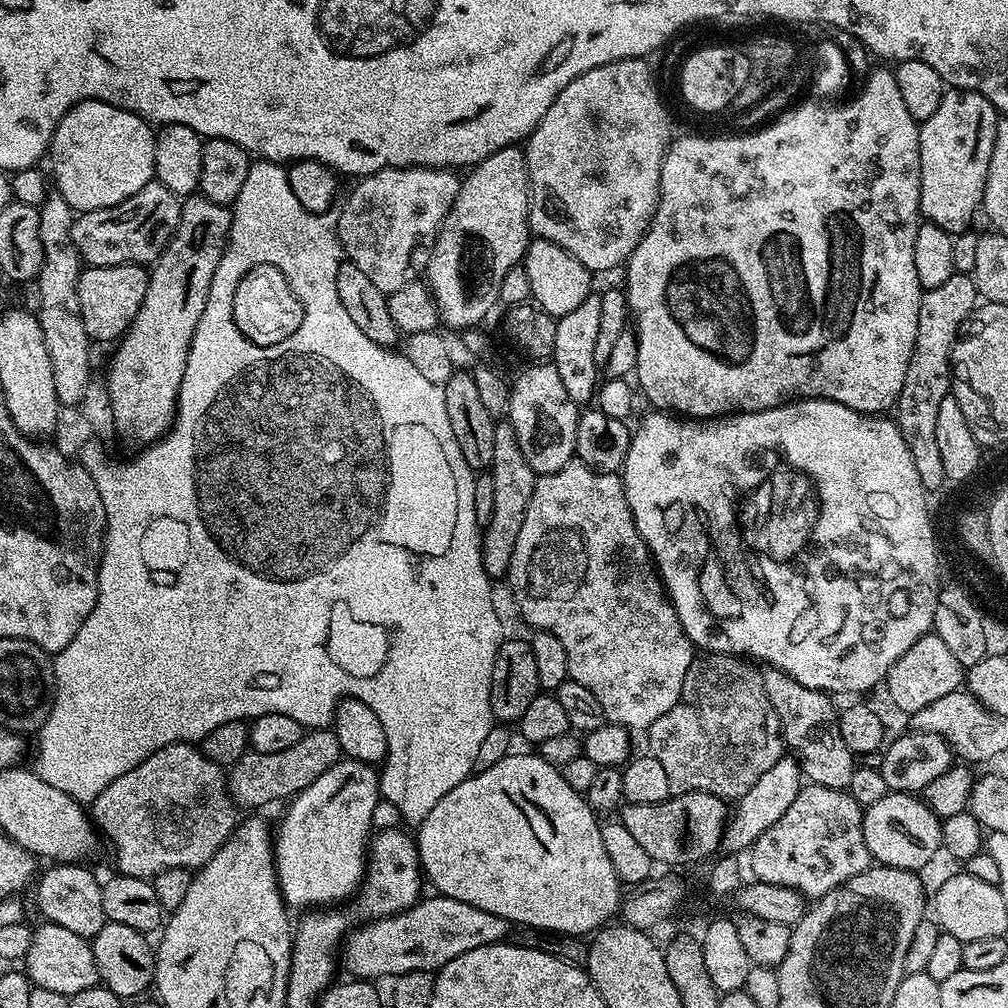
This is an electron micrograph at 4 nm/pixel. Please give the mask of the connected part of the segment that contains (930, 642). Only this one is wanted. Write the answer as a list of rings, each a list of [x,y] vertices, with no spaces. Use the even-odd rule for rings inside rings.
[[[929,634],[918,638],[918,642],[914,642],[914,646],[910,646],[910,650],[906,650],[906,654],[902,654],[894,666],[890,666],[886,689],[888,688],[888,696],[898,711],[914,714],[938,702],[938,698],[946,698],[946,694],[961,691],[965,673],[964,665],[958,662],[958,658],[954,658],[954,653],[946,647],[946,642],[942,642],[942,638],[935,634]]]

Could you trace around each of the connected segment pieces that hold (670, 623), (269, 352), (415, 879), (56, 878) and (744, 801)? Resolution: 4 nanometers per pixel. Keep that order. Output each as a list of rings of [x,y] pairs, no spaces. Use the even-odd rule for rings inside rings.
[[[572,459],[562,470],[554,474],[546,474],[537,479],[534,486],[534,494],[526,506],[526,518],[522,518],[522,530],[518,530],[518,542],[514,542],[514,554],[510,558],[506,583],[512,587],[516,595],[516,604],[524,615],[524,620],[536,630],[543,630],[554,634],[562,647],[566,649],[568,659],[568,675],[571,679],[577,680],[594,698],[598,698],[598,706],[602,706],[605,721],[620,724],[629,730],[646,730],[655,720],[662,718],[674,702],[682,694],[682,682],[686,678],[686,670],[690,670],[694,659],[694,645],[682,622],[678,622],[678,614],[672,605],[672,599],[668,597],[664,582],[652,559],[642,534],[638,534],[638,526],[632,517],[630,506],[626,502],[624,493],[624,481],[619,475],[610,472],[595,472],[592,468],[586,467],[582,461]]]
[[[220,292],[220,298],[210,298],[210,299],[212,299],[212,316],[202,316],[202,318],[201,318],[201,319],[200,319],[200,321],[199,321],[199,322],[198,322],[198,326],[197,326],[197,327],[196,327],[196,333],[195,333],[195,334],[194,334],[194,338],[193,338],[193,339],[192,339],[192,345],[191,345],[191,346],[190,346],[190,354],[189,354],[189,355],[188,355],[188,361],[187,361],[187,362],[186,362],[186,374],[185,374],[185,375],[184,375],[184,377],[183,377],[183,378],[182,378],[182,386],[181,386],[181,387],[180,387],[180,398],[179,398],[179,400],[177,400],[177,401],[176,401],[176,418],[175,418],[175,420],[173,420],[173,421],[172,421],[172,427],[171,427],[171,428],[169,428],[169,429],[168,429],[168,431],[167,431],[167,432],[165,432],[165,433],[164,433],[164,435],[163,435],[163,436],[161,436],[161,437],[160,437],[160,439],[159,439],[159,440],[157,440],[157,441],[155,441],[155,442],[153,442],[153,443],[151,443],[151,444],[149,444],[149,445],[147,445],[147,447],[145,447],[145,448],[144,448],[144,449],[143,449],[143,451],[141,451],[141,452],[144,452],[144,453],[142,453],[142,454],[141,454],[141,456],[140,456],[140,457],[138,457],[138,458],[137,458],[137,460],[132,460],[132,461],[130,461],[130,462],[129,462],[129,464],[124,464],[124,465],[120,465],[120,464],[110,464],[110,463],[109,463],[109,462],[108,462],[108,458],[107,458],[107,456],[106,456],[106,455],[105,455],[105,454],[104,454],[104,448],[103,448],[103,446],[102,446],[102,445],[100,445],[100,444],[99,444],[99,442],[98,442],[98,441],[96,441],[96,440],[88,440],[88,441],[86,441],[86,442],[85,442],[85,444],[84,444],[84,449],[82,449],[82,450],[81,450],[81,452],[80,452],[80,456],[79,456],[79,455],[78,455],[78,460],[79,460],[79,463],[81,463],[81,464],[83,464],[83,465],[84,465],[84,469],[86,469],[86,470],[87,470],[87,472],[88,472],[88,473],[89,473],[89,474],[90,474],[90,478],[94,478],[94,486],[98,486],[98,494],[99,494],[99,495],[100,495],[100,497],[101,497],[101,498],[102,498],[102,506],[103,506],[103,507],[104,507],[104,509],[105,509],[105,510],[106,510],[106,522],[105,522],[105,523],[104,523],[104,527],[105,527],[105,530],[104,530],[104,542],[103,542],[103,545],[102,545],[102,551],[101,551],[101,553],[100,553],[100,567],[99,567],[99,568],[97,568],[97,569],[96,569],[96,573],[97,573],[97,574],[98,574],[98,598],[97,598],[97,599],[96,599],[96,601],[95,601],[95,602],[94,602],[94,610],[90,610],[90,614],[89,614],[89,615],[88,615],[88,617],[87,617],[87,618],[86,618],[86,622],[82,622],[82,626],[81,626],[81,627],[80,627],[80,629],[79,629],[79,630],[78,630],[78,634],[74,634],[74,638],[70,638],[70,642],[69,642],[69,643],[68,643],[68,644],[67,644],[67,646],[65,646],[65,647],[64,647],[64,649],[62,649],[62,651],[60,651],[60,652],[58,652],[58,653],[55,653],[55,656],[54,656],[54,659],[53,659],[53,660],[52,660],[52,673],[53,673],[53,674],[54,674],[54,678],[55,678],[55,679],[56,679],[56,701],[55,701],[55,702],[54,702],[54,703],[52,703],[52,709],[51,709],[51,710],[50,710],[50,714],[49,714],[49,715],[48,715],[48,717],[47,717],[47,718],[46,718],[46,722],[45,722],[45,723],[44,723],[44,724],[43,724],[43,726],[41,726],[41,728],[40,728],[40,729],[39,729],[39,730],[38,730],[38,737],[39,737],[39,736],[40,736],[40,749],[38,749],[38,750],[37,750],[37,752],[36,752],[36,765],[34,765],[34,771],[35,771],[35,773],[36,773],[36,775],[38,775],[38,776],[40,776],[40,777],[41,777],[41,778],[42,778],[42,782],[50,782],[50,786],[54,786],[54,790],[62,790],[62,794],[70,794],[70,795],[71,795],[71,796],[73,796],[73,798],[74,798],[74,799],[75,799],[75,800],[77,800],[77,802],[78,802],[78,803],[80,803],[80,804],[82,804],[82,805],[85,805],[85,806],[88,806],[88,805],[91,805],[91,803],[92,803],[92,801],[94,801],[94,800],[96,800],[96,799],[97,799],[97,798],[98,798],[98,794],[102,794],[102,790],[106,790],[106,786],[110,786],[110,782],[114,782],[114,778],[122,778],[122,774],[126,774],[126,770],[134,770],[134,766],[138,766],[138,762],[142,762],[142,761],[143,761],[143,760],[145,760],[145,759],[146,759],[146,758],[150,758],[150,754],[154,754],[154,753],[155,753],[155,752],[157,752],[157,751],[158,751],[158,750],[162,750],[162,749],[163,749],[163,748],[165,748],[165,747],[166,747],[166,746],[170,746],[170,745],[171,745],[171,744],[183,744],[183,743],[185,743],[185,742],[199,742],[199,741],[201,741],[201,740],[203,740],[203,738],[204,738],[204,736],[205,736],[205,735],[206,735],[206,734],[210,734],[210,730],[218,730],[218,726],[222,726],[222,725],[223,725],[223,724],[225,724],[225,723],[226,723],[226,722],[234,722],[234,721],[235,721],[235,720],[242,720],[242,721],[245,721],[245,722],[251,722],[251,721],[253,721],[253,720],[255,720],[255,719],[256,719],[256,717],[258,717],[258,716],[265,716],[265,715],[266,715],[266,714],[286,714],[286,718],[294,718],[294,722],[298,722],[298,723],[299,723],[299,724],[301,724],[301,725],[302,725],[302,727],[304,727],[304,728],[305,728],[305,730],[324,730],[324,729],[327,729],[327,728],[328,728],[328,727],[329,727],[329,725],[331,725],[331,724],[332,724],[332,723],[333,723],[333,720],[334,720],[334,717],[335,717],[335,715],[336,715],[336,706],[337,706],[337,704],[339,704],[339,703],[340,703],[340,701],[341,701],[341,700],[343,700],[343,699],[345,699],[345,698],[351,698],[351,699],[354,699],[354,700],[361,700],[361,701],[362,701],[362,702],[366,702],[366,706],[370,706],[370,710],[374,710],[374,714],[378,714],[378,722],[382,722],[382,730],[386,730],[386,738],[387,738],[387,739],[388,739],[388,750],[389,750],[389,753],[390,753],[390,755],[389,755],[389,756],[388,756],[388,757],[387,757],[387,760],[386,760],[386,764],[389,764],[389,766],[390,766],[390,767],[392,767],[392,772],[393,772],[393,774],[394,774],[394,775],[396,775],[396,784],[388,784],[388,782],[384,782],[384,783],[381,783],[381,786],[380,786],[380,794],[381,794],[381,797],[383,797],[383,799],[384,799],[384,800],[385,800],[385,801],[387,801],[387,800],[389,800],[389,802],[390,802],[390,803],[392,803],[392,804],[393,804],[393,806],[394,806],[394,807],[396,807],[396,808],[397,808],[397,810],[398,810],[398,811],[400,811],[400,812],[401,812],[401,814],[402,814],[402,815],[404,815],[404,816],[405,816],[405,818],[406,818],[406,819],[408,819],[408,820],[413,820],[413,822],[419,822],[419,821],[421,821],[421,820],[424,820],[424,819],[425,819],[425,818],[426,818],[426,814],[430,814],[430,810],[434,810],[434,806],[438,806],[438,802],[442,802],[442,798],[446,798],[446,794],[450,794],[450,790],[454,790],[454,786],[458,786],[458,785],[459,785],[459,784],[460,784],[460,783],[462,783],[462,781],[464,781],[464,780],[467,780],[467,779],[468,779],[468,777],[469,777],[469,776],[471,776],[471,775],[473,775],[473,772],[474,772],[474,758],[478,758],[478,749],[480,749],[480,748],[481,748],[481,746],[482,746],[482,741],[483,741],[483,740],[484,740],[484,739],[486,739],[486,734],[490,734],[490,730],[491,730],[491,729],[492,729],[492,727],[493,727],[493,726],[494,726],[494,717],[493,717],[493,715],[492,715],[492,707],[491,707],[491,706],[490,706],[490,682],[491,682],[491,681],[492,681],[492,675],[493,675],[493,674],[494,674],[494,662],[495,662],[495,661],[496,661],[496,655],[497,655],[497,654],[498,654],[498,650],[499,650],[499,649],[500,649],[500,645],[501,645],[501,644],[503,644],[503,643],[504,643],[504,641],[505,641],[505,639],[506,639],[506,633],[504,633],[504,624],[503,624],[503,622],[502,622],[502,621],[500,621],[500,616],[499,616],[499,614],[498,614],[498,613],[496,613],[496,604],[495,604],[495,602],[494,602],[494,601],[492,601],[492,584],[493,584],[493,581],[492,581],[492,580],[491,580],[491,579],[490,579],[490,577],[489,577],[489,576],[488,576],[488,575],[487,575],[487,574],[486,574],[486,570],[485,570],[485,569],[484,569],[484,567],[483,567],[483,566],[482,566],[482,554],[481,554],[481,553],[480,553],[480,545],[481,545],[481,543],[482,543],[482,532],[481,532],[481,529],[480,529],[480,528],[479,528],[479,527],[478,527],[478,525],[477,525],[477,523],[476,523],[476,511],[475,511],[475,510],[474,510],[474,486],[475,486],[475,485],[476,485],[476,476],[475,476],[475,475],[474,475],[474,471],[472,471],[472,469],[471,469],[471,468],[470,468],[470,466],[468,466],[468,465],[467,465],[467,464],[466,464],[466,459],[465,459],[465,458],[463,458],[463,456],[462,456],[462,452],[461,452],[461,451],[460,451],[460,449],[459,449],[459,448],[458,448],[458,441],[457,441],[457,439],[456,439],[456,438],[454,438],[454,433],[453,433],[453,431],[452,431],[452,430],[451,430],[451,428],[450,428],[450,417],[448,417],[448,416],[447,416],[447,415],[446,415],[446,398],[445,398],[445,397],[444,397],[444,390],[443,390],[443,387],[441,387],[441,385],[438,385],[438,384],[435,384],[435,383],[434,383],[434,382],[430,382],[430,381],[429,381],[429,379],[425,379],[425,376],[424,376],[424,375],[421,375],[421,372],[419,372],[419,371],[417,371],[417,367],[415,367],[415,366],[412,366],[412,365],[411,365],[411,363],[410,363],[410,361],[408,361],[408,359],[407,359],[407,357],[406,357],[406,356],[405,356],[405,355],[404,355],[404,354],[401,354],[401,353],[400,353],[400,352],[399,352],[399,351],[398,351],[398,353],[396,353],[396,350],[389,350],[389,349],[388,349],[388,348],[387,348],[387,347],[384,347],[384,346],[382,346],[382,345],[378,345],[378,344],[376,344],[376,345],[374,345],[374,347],[372,347],[372,348],[364,348],[364,340],[356,340],[356,364],[348,364],[348,372],[340,372],[340,370],[344,370],[344,368],[340,368],[340,356],[324,356],[324,340],[308,340],[308,332],[300,332],[300,340],[287,340],[287,338],[285,338],[285,339],[283,339],[283,340],[282,340],[282,342],[283,342],[283,343],[284,343],[284,348],[272,348],[272,347],[271,347],[271,346],[268,346],[268,345],[267,345],[267,344],[266,344],[266,345],[256,345],[256,344],[255,344],[255,342],[254,342],[254,341],[251,341],[251,340],[250,340],[250,338],[248,338],[248,337],[247,337],[247,336],[246,336],[246,334],[244,334],[244,333],[243,333],[243,332],[242,332],[242,330],[241,330],[241,325],[240,325],[240,323],[237,323],[237,322],[234,322],[234,321],[232,321],[232,320],[230,320],[230,330],[232,330],[232,332],[228,332],[228,314],[220,314],[220,304],[228,304],[228,294],[222,294],[222,292]],[[244,342],[250,342],[250,346],[253,346],[253,348],[244,348]]]
[[[384,828],[378,832],[371,837],[366,853],[364,883],[358,889],[360,908],[368,918],[397,916],[399,912],[413,908],[422,896],[420,851],[416,849],[415,839],[411,835],[407,836],[400,828]]]
[[[56,862],[39,873],[38,879],[35,881],[36,888],[36,904],[40,907],[40,912],[44,915],[43,919],[49,924],[57,924],[66,930],[72,931],[73,934],[85,938],[91,938],[98,934],[98,930],[102,930],[102,926],[106,923],[104,911],[102,910],[102,884],[96,876],[88,868],[83,868],[80,862]]]
[[[792,754],[781,756],[778,762],[774,762],[774,766],[770,766],[770,770],[766,770],[766,774],[762,774],[762,778],[758,778],[758,782],[754,782],[754,786],[750,786],[750,790],[746,790],[744,796],[735,801],[734,811],[724,826],[723,851],[740,854],[743,848],[744,851],[751,849],[756,839],[766,830],[770,830],[770,826],[774,826],[774,822],[778,822],[778,818],[782,818],[786,810],[790,810],[790,805],[794,803],[794,798],[798,798],[801,787],[800,761]]]

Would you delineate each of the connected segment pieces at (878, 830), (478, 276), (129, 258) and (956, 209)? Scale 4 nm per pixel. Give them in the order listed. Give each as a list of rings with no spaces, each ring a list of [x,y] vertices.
[[[911,792],[888,793],[879,802],[864,808],[864,837],[873,861],[886,868],[916,872],[924,868],[942,848],[942,821],[919,795]]]
[[[513,146],[503,148],[494,154],[490,154],[490,158],[486,158],[482,163],[475,165],[460,181],[460,189],[454,198],[454,202],[450,206],[450,210],[446,214],[446,218],[440,223],[440,230],[436,233],[436,239],[431,241],[430,249],[432,253],[428,256],[428,264],[426,260],[426,272],[428,268],[428,277],[426,283],[432,290],[432,296],[436,299],[436,312],[440,316],[440,324],[448,328],[460,328],[459,330],[472,330],[477,327],[479,320],[484,320],[488,316],[488,311],[492,307],[497,307],[500,299],[500,287],[502,286],[502,278],[506,278],[506,274],[515,264],[521,263],[524,258],[524,252],[528,248],[530,239],[530,229],[528,227],[528,163],[524,160],[524,148]]]
[[[158,182],[147,184],[138,190],[138,194],[126,198],[126,202],[118,206],[79,213],[73,222],[73,244],[81,261],[94,268],[123,264],[151,265],[176,235],[181,207],[181,197],[175,196],[166,186]]]
[[[963,90],[945,91],[938,110],[920,124],[920,210],[929,224],[942,226],[942,230],[959,234],[969,227],[976,212],[981,211],[984,202],[986,174],[990,166],[990,154],[994,148],[994,134],[998,113],[988,99],[977,92]]]

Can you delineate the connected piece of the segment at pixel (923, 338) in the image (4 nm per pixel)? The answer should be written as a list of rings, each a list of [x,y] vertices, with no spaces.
[[[953,274],[950,278],[946,278],[946,282],[942,282],[942,286],[927,289],[920,298],[918,334],[914,350],[910,354],[906,382],[902,386],[900,397],[896,399],[894,419],[900,427],[902,438],[906,438],[906,446],[910,446],[910,458],[914,458],[914,470],[918,470],[918,478],[922,478],[922,486],[926,490],[940,488],[946,484],[938,441],[934,434],[938,406],[942,406],[942,398],[950,395],[952,348],[956,344],[956,337],[960,335],[969,316],[977,307],[976,284],[968,274]]]

